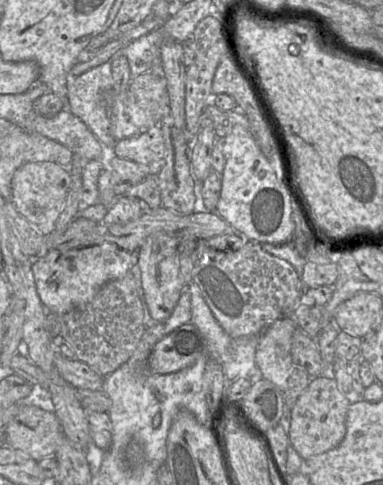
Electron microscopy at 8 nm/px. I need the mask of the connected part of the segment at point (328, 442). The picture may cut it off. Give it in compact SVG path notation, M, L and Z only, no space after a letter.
M318 376L312 378L291 410L288 433L290 444L303 460L336 448L346 435L346 417L350 401L341 393L334 379Z

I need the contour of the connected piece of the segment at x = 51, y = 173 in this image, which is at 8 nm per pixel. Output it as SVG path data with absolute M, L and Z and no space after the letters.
M30 162L19 167L12 179L12 199L17 211L42 235L55 231L72 184L71 174L66 168L53 162Z

